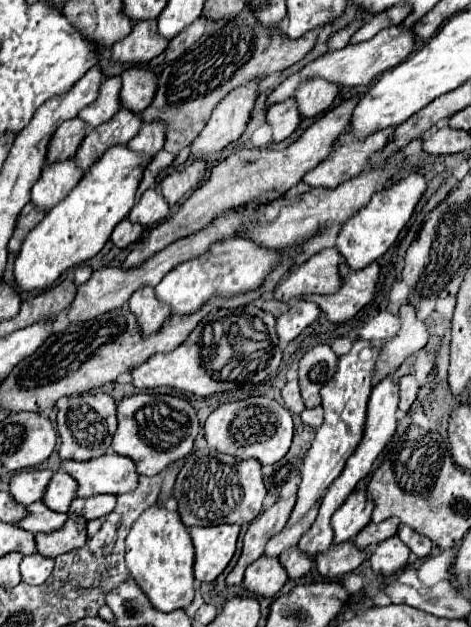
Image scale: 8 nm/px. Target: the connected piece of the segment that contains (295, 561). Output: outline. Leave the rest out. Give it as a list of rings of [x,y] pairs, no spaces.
[[[298,547],[284,551],[284,553],[280,555],[280,563],[282,563],[282,567],[286,569],[290,581],[296,581],[296,579],[304,577],[304,575],[310,571],[310,567],[312,567],[312,559],[306,557],[306,555],[302,555]]]

